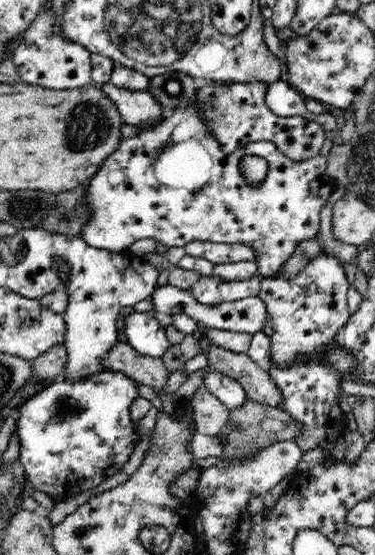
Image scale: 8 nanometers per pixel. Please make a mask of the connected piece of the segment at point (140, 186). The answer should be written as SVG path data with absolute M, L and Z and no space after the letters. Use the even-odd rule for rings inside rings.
M280 79L274 82L271 82L268 85L267 93L265 94L265 103L266 106L273 111L275 115L288 118L290 120L295 120L297 118L309 120L310 122L315 122L325 130L325 141L319 149L317 155L309 159L303 159L301 161L295 161L291 159L288 155L285 155L281 149L273 143L273 141L255 141L255 143L250 143L246 145L243 149L234 151L231 155L225 155L225 152L221 150L219 142L209 134L205 122L201 120L201 116L197 114L197 110L193 106L186 106L185 108L177 108L173 113L169 113L167 117L159 122L157 125L151 127L149 130L145 130L136 136L127 138L120 142L119 147L104 159L99 167L99 171L94 174L94 178L89 180L88 192L86 193L86 200L88 204L93 208L93 219L83 227L83 233L81 233L82 239L90 246L95 247L96 249L109 250L113 253L119 253L122 250L128 250L129 247L134 244L136 241L141 239L151 238L158 242L158 244L165 245L167 248L173 247L185 247L187 243L193 243L193 241L201 241L202 243L241 243L242 245L247 245L255 248L257 254L259 254L259 259L256 259L258 266L258 275L261 277L275 276L277 273L280 273L281 269L285 266L287 261L295 254L295 247L300 241L305 239L317 238L320 233L320 211L321 207L329 201L335 183L329 177L325 171L327 169L327 155L329 155L330 149L338 141L337 136L337 119L335 118L335 112L331 109L327 109L321 114L315 114L309 112L305 108L306 98L303 97L297 89L294 89L291 85L281 81ZM245 156L259 156L267 160L267 175L263 177L263 181L259 183L249 183L242 176L240 169L238 169L239 162Z

